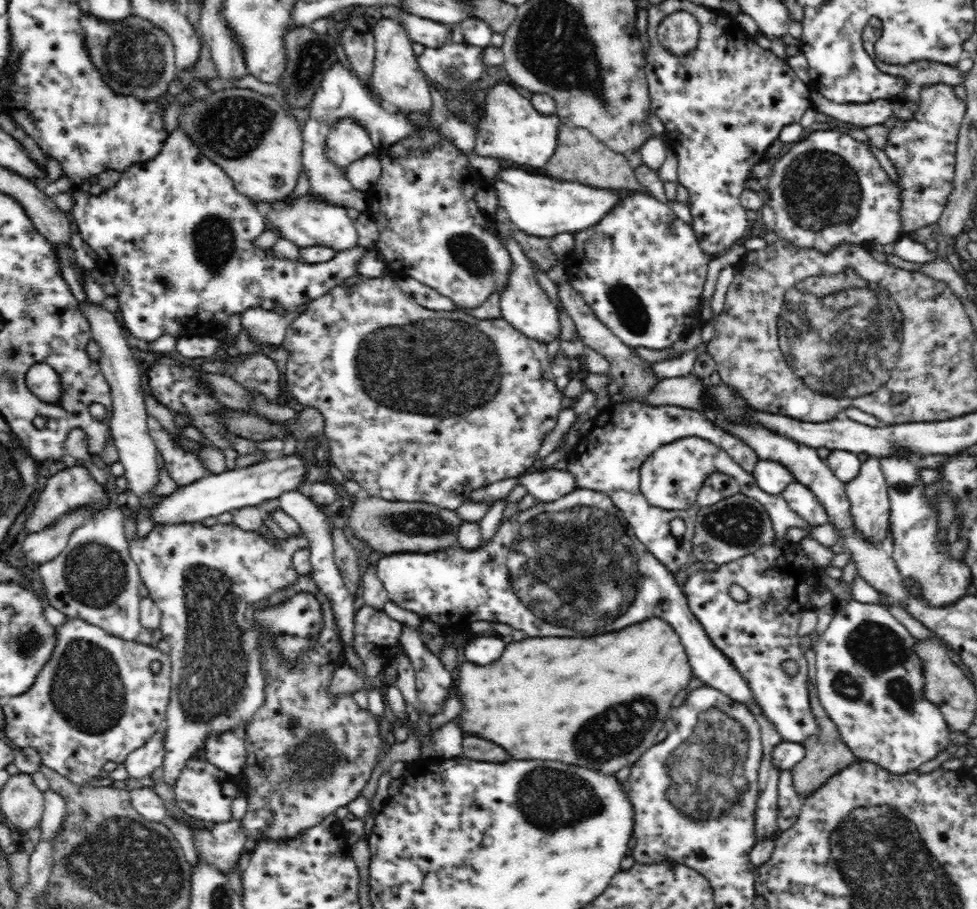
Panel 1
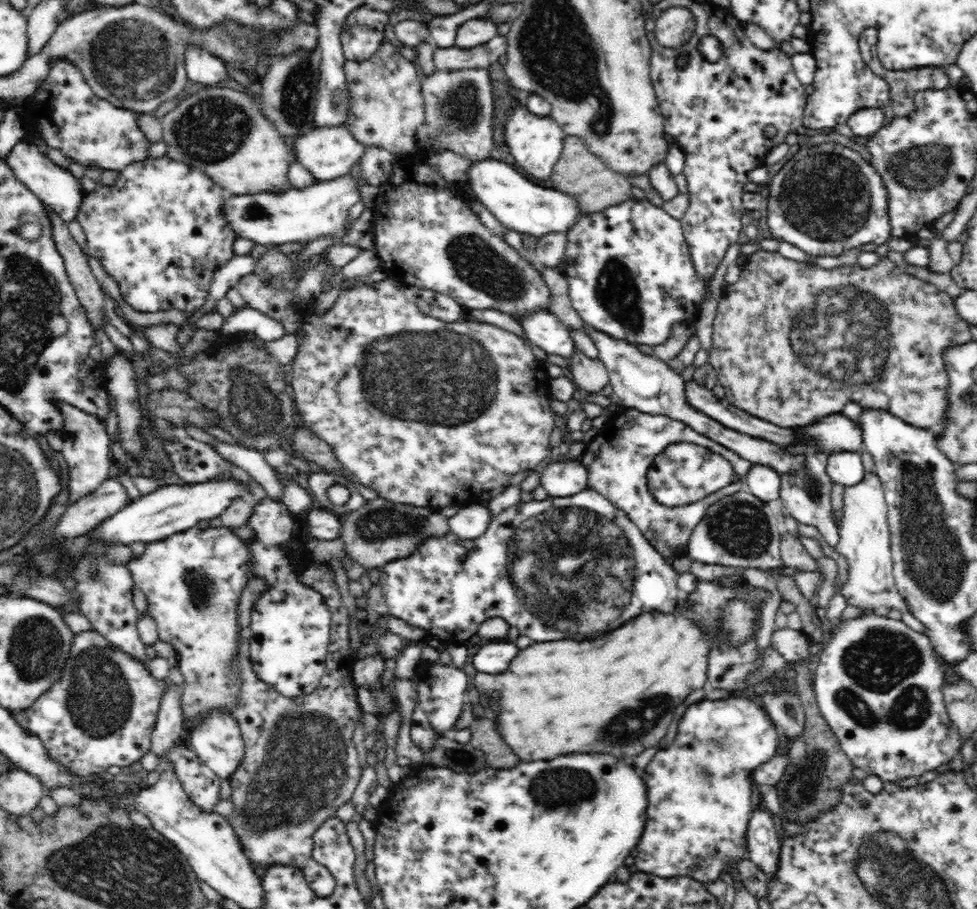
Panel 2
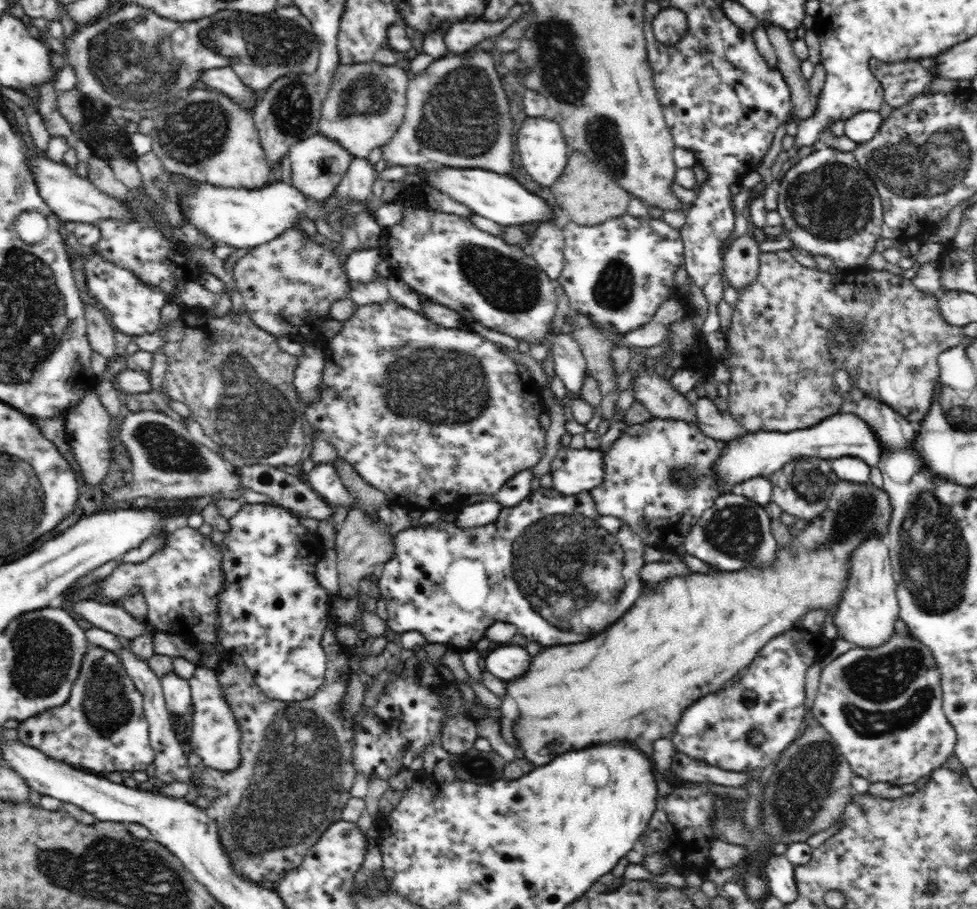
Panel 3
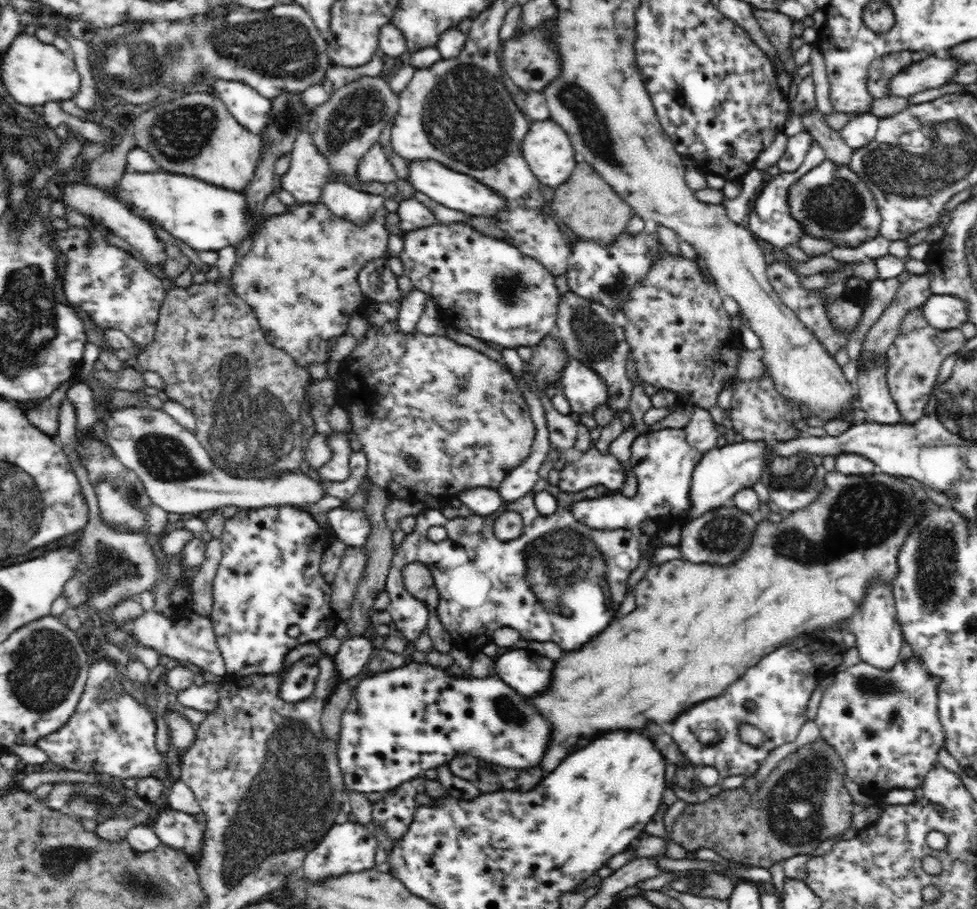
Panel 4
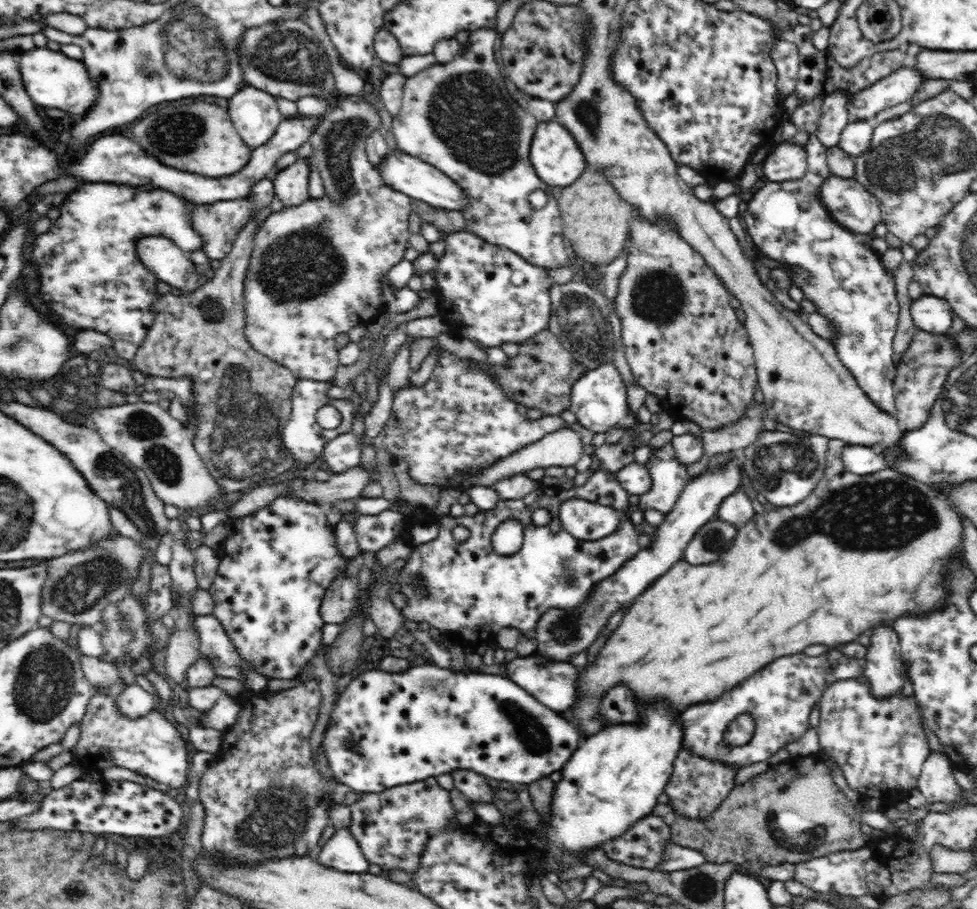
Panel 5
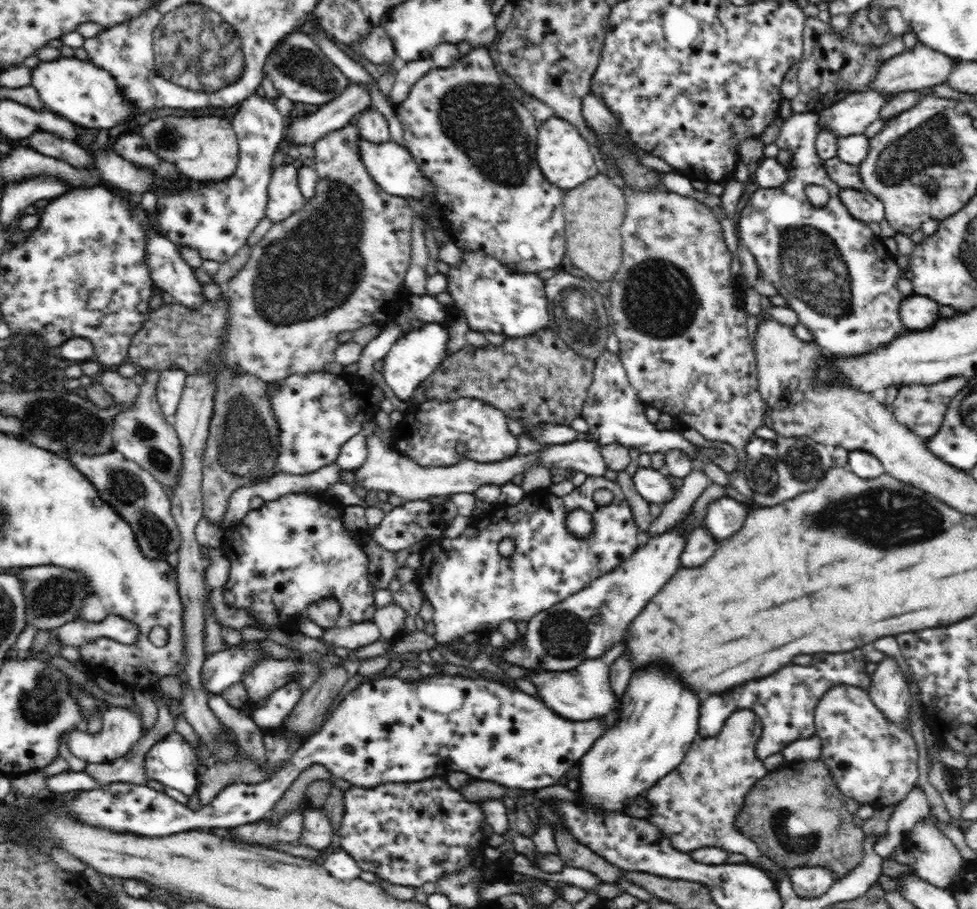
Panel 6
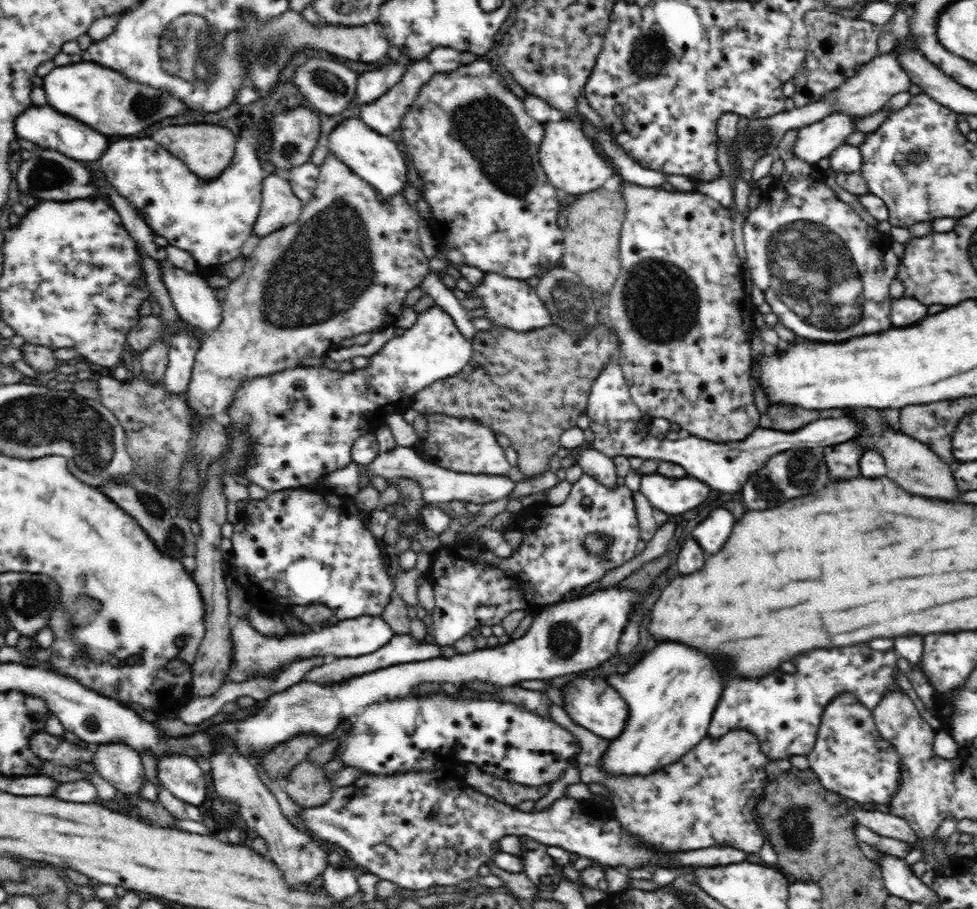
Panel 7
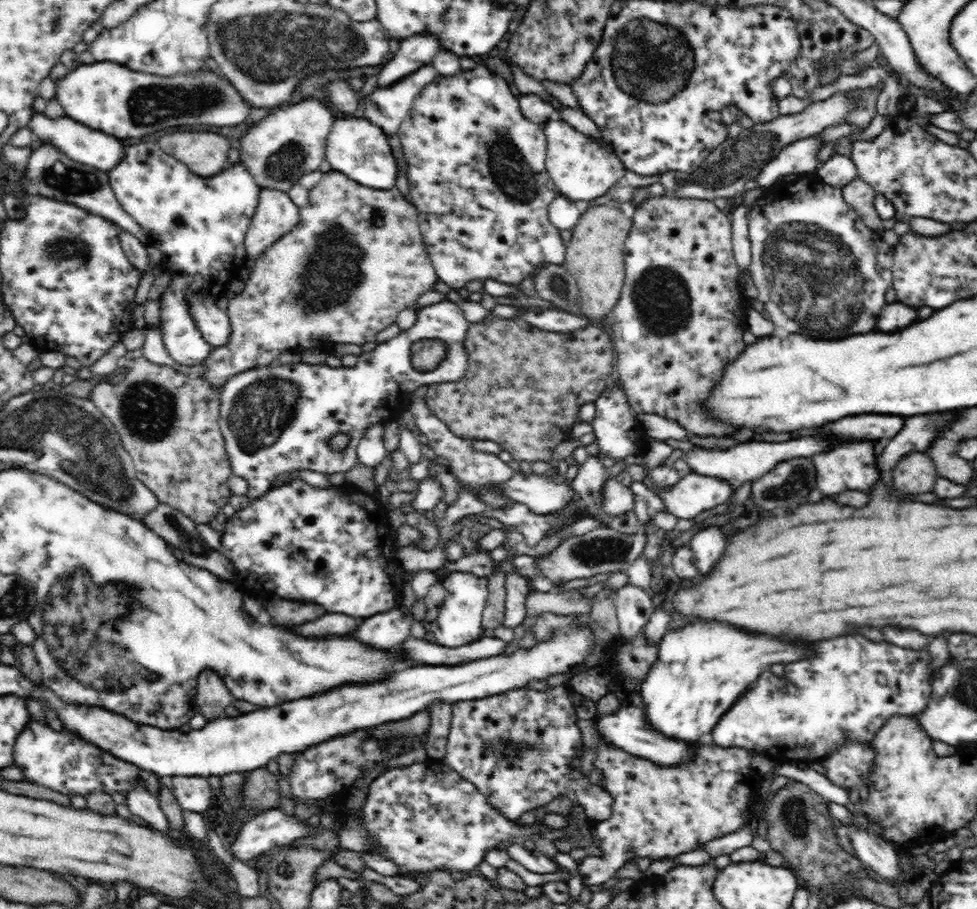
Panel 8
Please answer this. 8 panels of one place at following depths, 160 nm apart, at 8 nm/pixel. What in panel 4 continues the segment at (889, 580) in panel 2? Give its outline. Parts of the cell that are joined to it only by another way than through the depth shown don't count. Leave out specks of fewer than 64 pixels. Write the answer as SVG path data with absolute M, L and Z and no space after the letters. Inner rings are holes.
M876 582L868 590L868 596L864 598L862 606L858 608L858 612L844 626L844 630L848 630L856 637L856 647L860 660L880 670L892 670L896 666L896 662L899 660L898 653L903 641L903 632L897 619L895 598L892 594L892 584L884 586L884 584Z

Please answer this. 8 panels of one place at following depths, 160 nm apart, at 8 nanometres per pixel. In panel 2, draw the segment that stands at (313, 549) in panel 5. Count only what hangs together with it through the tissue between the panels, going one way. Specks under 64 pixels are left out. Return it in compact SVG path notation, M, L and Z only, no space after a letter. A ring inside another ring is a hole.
M269 496L254 504L247 520L247 525L256 535L255 540L247 542L247 547L251 550L249 564L255 574L254 578L263 580L267 584L267 589L254 602L251 612L252 622L249 627L252 638L249 658L256 676L282 696L304 696L315 690L324 674L331 631L331 612L325 605L323 596L298 579L303 569L301 570L296 562L288 559L288 552L296 540L293 536L294 523L295 515L286 508L286 505Z

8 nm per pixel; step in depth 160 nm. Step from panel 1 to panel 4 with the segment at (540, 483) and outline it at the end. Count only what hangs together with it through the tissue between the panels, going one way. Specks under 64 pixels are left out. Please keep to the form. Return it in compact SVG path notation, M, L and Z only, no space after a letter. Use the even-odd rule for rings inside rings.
M595 445L575 462L568 463L559 472L559 487L567 493L604 485L610 491L620 491L626 482L624 464L611 454L602 454Z

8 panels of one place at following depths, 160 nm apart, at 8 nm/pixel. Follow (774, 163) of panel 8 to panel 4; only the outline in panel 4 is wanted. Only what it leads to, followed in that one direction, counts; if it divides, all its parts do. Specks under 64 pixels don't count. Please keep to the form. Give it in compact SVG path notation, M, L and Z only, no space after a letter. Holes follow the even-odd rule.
M944 53L927 56L932 58L913 62L907 69L892 76L888 83L890 95L906 98L930 88L940 88L950 82L961 67L956 60L940 58Z

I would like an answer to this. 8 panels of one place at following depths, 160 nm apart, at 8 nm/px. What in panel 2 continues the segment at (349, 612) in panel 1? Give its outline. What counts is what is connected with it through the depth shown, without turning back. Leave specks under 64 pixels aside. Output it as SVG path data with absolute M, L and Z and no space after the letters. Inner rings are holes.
M218 440L212 443L211 447L227 462L232 462L242 470L246 470L263 486L271 499L281 502L283 484L279 481L278 473L266 462L261 451Z

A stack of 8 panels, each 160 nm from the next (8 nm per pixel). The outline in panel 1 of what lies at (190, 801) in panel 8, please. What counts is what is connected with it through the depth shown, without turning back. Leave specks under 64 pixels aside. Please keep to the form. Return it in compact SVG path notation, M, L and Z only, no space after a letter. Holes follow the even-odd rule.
M68 618L68 622L60 624L60 626L54 627L56 631L56 648L52 650L52 656L50 660L40 670L40 674L36 676L34 684L28 688L28 692L24 692L21 695L10 696L7 704L2 707L4 711L4 726L2 726L2 732L6 734L6 737L10 738L10 741L19 748L31 747L38 751L42 765L46 766L57 774L65 776L70 779L76 785L86 785L87 782L94 778L94 776L100 775L104 765L107 762L115 762L117 764L124 763L128 755L134 750L141 748L144 744L151 740L152 736L158 731L163 731L165 728L166 710L168 708L170 695L171 695L171 660L169 655L162 653L158 648L154 648L151 645L138 643L135 640L122 640L122 638L116 638L110 636L103 628L90 624L80 618ZM158 660L161 664L161 670L158 673L154 673L150 664Z

